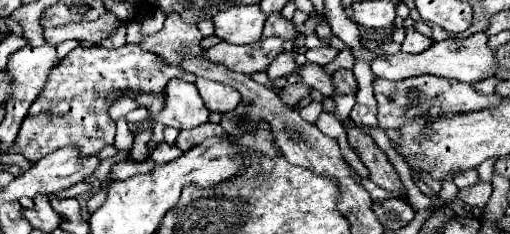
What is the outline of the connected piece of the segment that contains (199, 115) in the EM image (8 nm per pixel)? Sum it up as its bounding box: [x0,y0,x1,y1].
[154,78,210,130]

